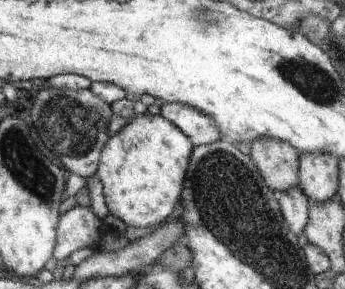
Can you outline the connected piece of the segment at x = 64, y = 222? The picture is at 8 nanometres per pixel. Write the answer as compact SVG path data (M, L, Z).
M74 206L66 211L60 219L58 239L54 257L57 260L71 257L75 251L90 247L98 250L105 227L101 218L87 206Z

